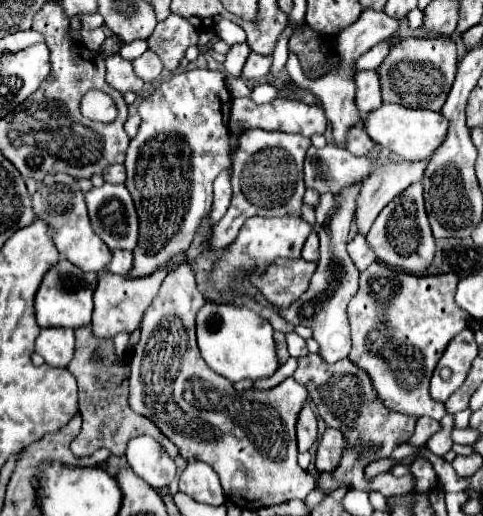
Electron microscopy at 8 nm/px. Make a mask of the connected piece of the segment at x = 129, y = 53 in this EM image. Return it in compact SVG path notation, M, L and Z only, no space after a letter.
M135 40L125 44L120 50L120 55L128 61L133 61L133 59L140 57L147 49L146 40Z

